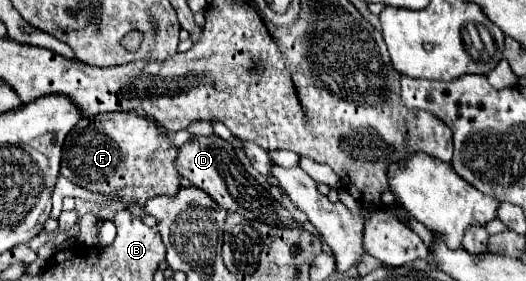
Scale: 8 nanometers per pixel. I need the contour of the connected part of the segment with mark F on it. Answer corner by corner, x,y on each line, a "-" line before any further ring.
134,110
130,112
104,112
104,114
96,114
90,118
82,118
74,130
70,130
70,134
64,140
64,148
62,148
62,164
60,164
60,174
66,176
70,182
74,182
76,186
82,186
90,192
96,194
112,194
118,192
120,202
124,206
128,206
130,202
138,202
140,206
144,206
144,202
148,198
166,194
166,196
176,196
176,192
180,190
180,172
174,166
178,148
172,146
172,138
170,134
164,134
160,130
160,126
144,116
138,116

